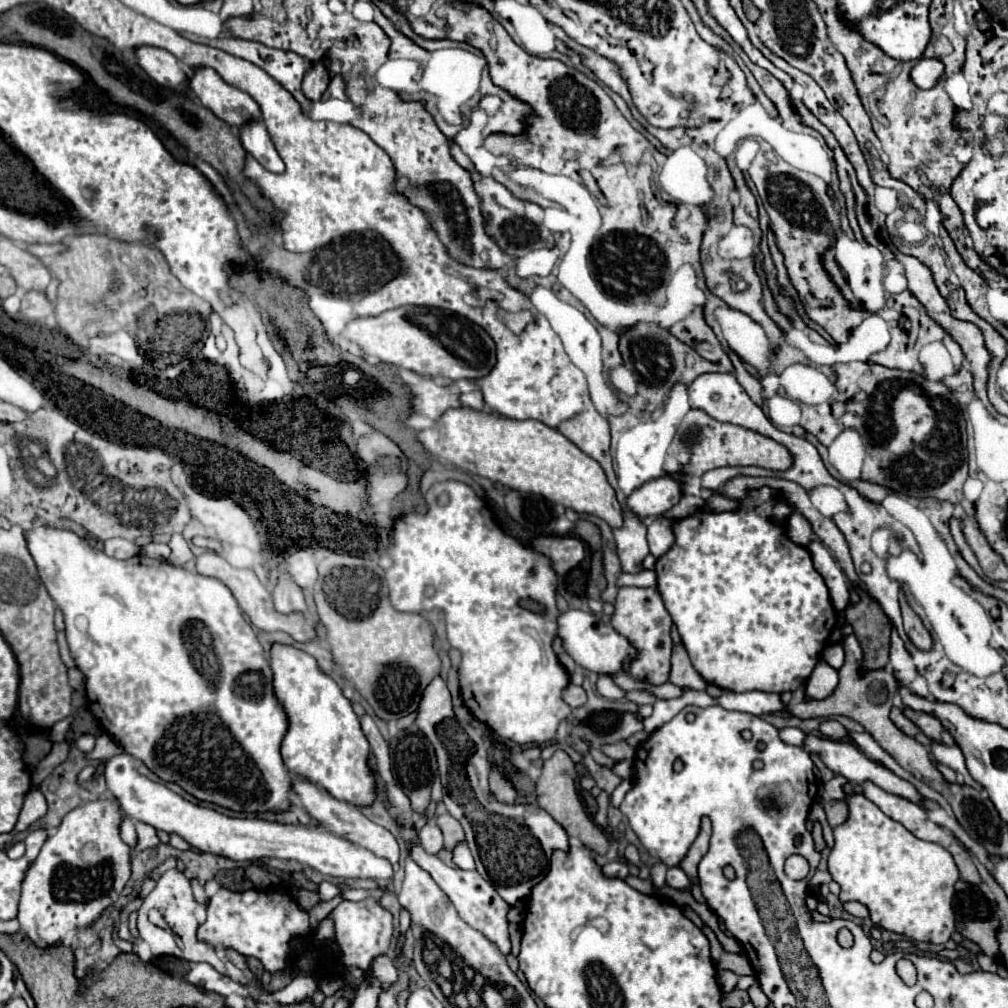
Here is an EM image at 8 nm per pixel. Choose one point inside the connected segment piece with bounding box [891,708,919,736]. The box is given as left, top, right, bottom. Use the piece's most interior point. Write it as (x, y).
(897, 716)

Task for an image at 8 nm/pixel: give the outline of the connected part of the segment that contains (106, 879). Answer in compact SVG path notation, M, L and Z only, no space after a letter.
M101 798L83 804L81 808L71 810L59 830L49 836L49 840L43 844L39 856L35 858L33 866L29 868L23 890L21 890L21 902L19 902L19 914L17 920L21 924L21 930L31 938L33 944L39 948L53 946L61 942L61 938L79 926L89 926L99 918L99 914L117 902L117 898L123 892L123 886L129 880L131 874L131 848L121 840L121 822L125 814L117 802L117 798Z

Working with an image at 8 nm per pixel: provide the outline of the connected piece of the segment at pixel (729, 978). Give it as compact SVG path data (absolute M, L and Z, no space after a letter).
M719 970L717 972L717 982L719 982L719 986L721 986L723 992L731 992L735 988L737 980L739 980L739 976L733 974L731 970Z

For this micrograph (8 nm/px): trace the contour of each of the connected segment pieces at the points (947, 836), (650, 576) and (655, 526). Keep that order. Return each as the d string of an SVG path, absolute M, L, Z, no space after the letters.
M865 782L865 784L863 784L863 796L869 798L869 800L871 800L883 814L887 814L891 820L903 824L903 826L905 826L913 836L917 836L919 840L935 842L935 844L943 846L945 850L949 850L951 856L955 858L955 864L957 864L959 874L961 874L961 880L963 880L963 882L969 882L969 884L975 884L975 886L981 886L981 878L979 878L979 872L977 872L977 868L975 868L975 864L973 864L973 860L971 860L971 854L965 850L965 846L963 846L951 832L947 832L947 830L939 828L935 822L931 822L931 820L927 818L927 812L925 812L921 806L917 806L917 804L913 804L913 802L901 798L901 796L889 794L889 792L881 790L879 786L875 786L873 782Z
M643 570L643 574L623 574L619 578L619 586L655 586L657 574L655 570Z
M659 516L653 524L647 526L647 542L649 550L655 558L663 556L673 544L675 544L675 532L673 532L675 520Z

